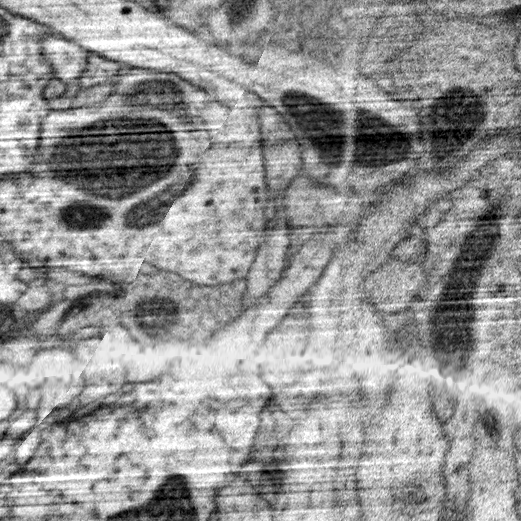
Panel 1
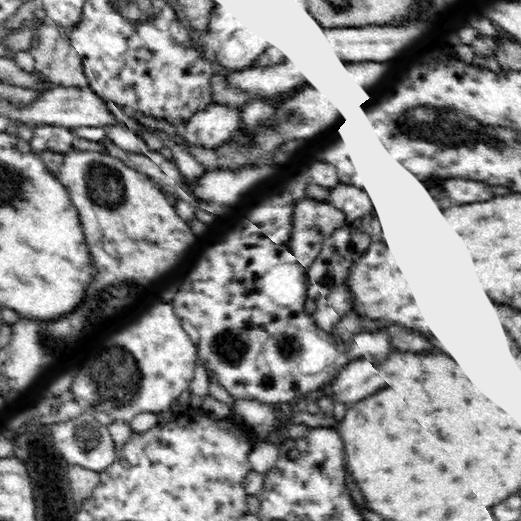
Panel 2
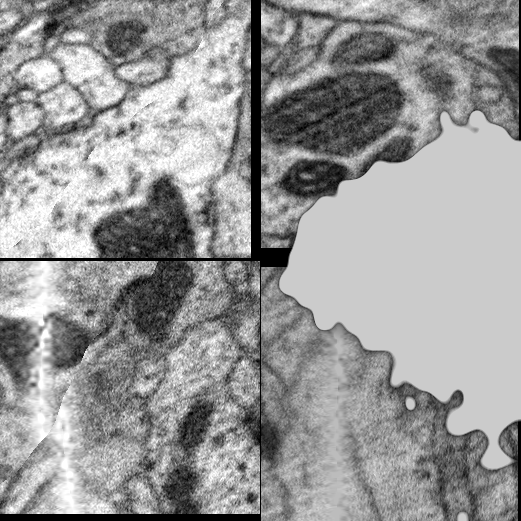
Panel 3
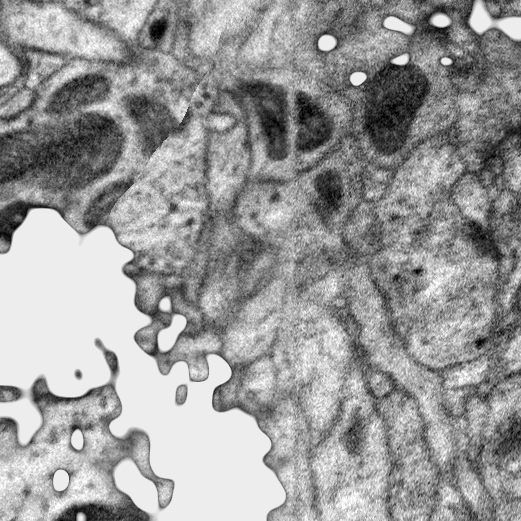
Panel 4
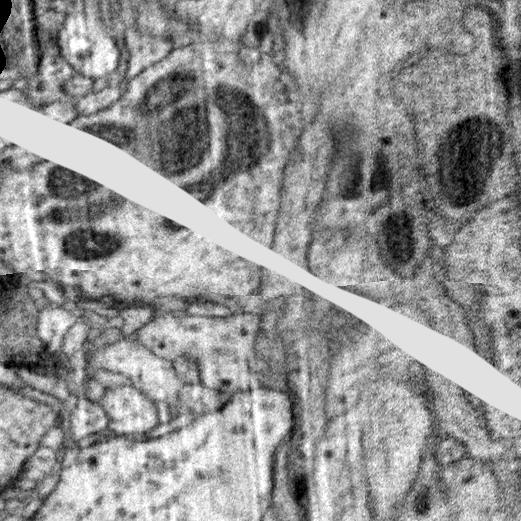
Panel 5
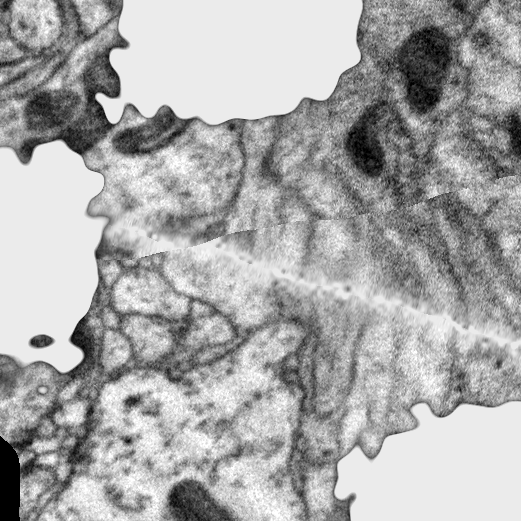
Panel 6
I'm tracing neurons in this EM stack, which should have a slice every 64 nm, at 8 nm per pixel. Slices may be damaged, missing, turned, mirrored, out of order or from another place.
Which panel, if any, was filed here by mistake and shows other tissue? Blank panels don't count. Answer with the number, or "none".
2

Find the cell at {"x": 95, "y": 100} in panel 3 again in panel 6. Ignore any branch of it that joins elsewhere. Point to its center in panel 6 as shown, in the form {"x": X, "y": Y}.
{"x": 141, "y": 291}

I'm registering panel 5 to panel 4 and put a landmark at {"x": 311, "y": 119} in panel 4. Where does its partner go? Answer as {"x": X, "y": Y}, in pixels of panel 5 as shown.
{"x": 387, "y": 162}

